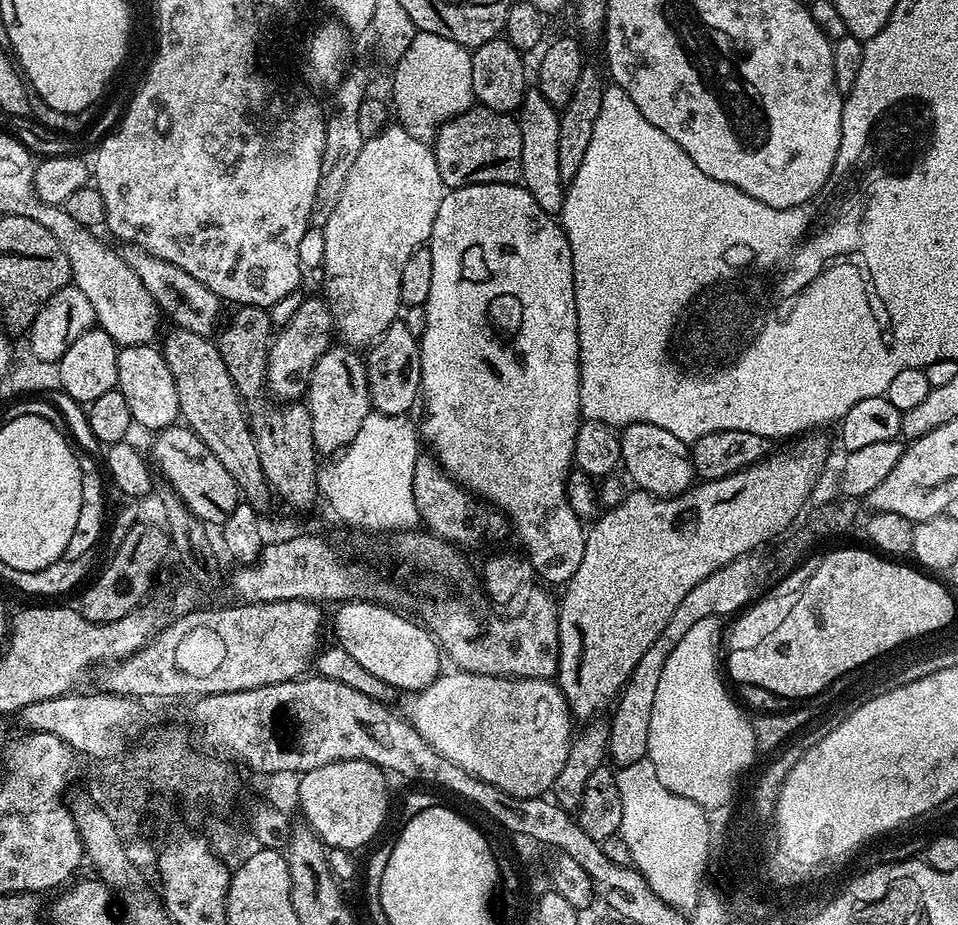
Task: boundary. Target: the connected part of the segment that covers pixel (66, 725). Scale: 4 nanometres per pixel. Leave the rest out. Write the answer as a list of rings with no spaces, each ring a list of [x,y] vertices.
[[[73,690],[67,696],[46,698],[42,702],[30,702],[30,706],[26,706],[18,714],[18,720],[25,724],[23,727],[27,731],[49,732],[62,738],[62,742],[66,742],[73,749],[84,749],[93,753],[116,752],[117,748],[120,748],[120,744],[123,744],[123,737],[135,729],[138,722],[138,710],[142,706],[141,701],[131,696],[115,696],[113,692],[95,691],[83,696],[80,690]]]

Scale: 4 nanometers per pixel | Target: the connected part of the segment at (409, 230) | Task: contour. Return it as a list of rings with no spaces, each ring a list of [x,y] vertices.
[[[395,122],[389,123],[377,136],[365,139],[360,145],[360,153],[350,160],[350,174],[342,186],[342,194],[338,194],[338,202],[330,210],[330,218],[322,225],[324,232],[324,292],[332,310],[332,322],[337,337],[341,336],[343,343],[348,346],[360,346],[356,344],[371,345],[383,332],[391,326],[401,315],[400,291],[402,290],[402,266],[406,266],[406,258],[414,254],[414,250],[427,245],[434,230],[434,218],[438,218],[438,206],[442,206],[442,198],[446,191],[442,182],[442,174],[438,174],[438,162],[436,153],[425,141],[414,138],[407,127],[399,128]]]

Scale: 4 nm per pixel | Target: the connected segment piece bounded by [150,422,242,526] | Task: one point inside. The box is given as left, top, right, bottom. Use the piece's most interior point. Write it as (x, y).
(189, 467)

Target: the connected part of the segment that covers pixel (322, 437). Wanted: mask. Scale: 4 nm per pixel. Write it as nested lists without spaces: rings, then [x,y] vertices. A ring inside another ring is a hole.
[[[348,346],[329,347],[317,358],[308,375],[306,403],[314,430],[314,446],[317,453],[339,453],[362,430],[362,422],[368,416],[372,403],[368,389],[368,365],[359,351]]]

